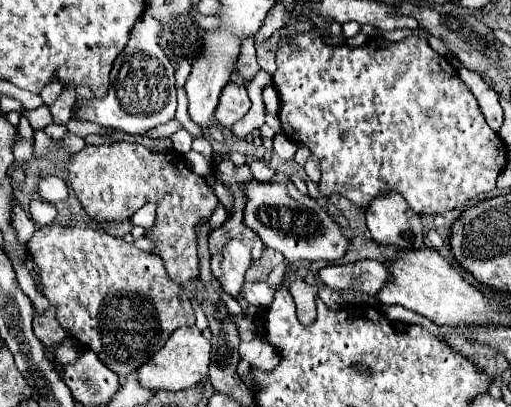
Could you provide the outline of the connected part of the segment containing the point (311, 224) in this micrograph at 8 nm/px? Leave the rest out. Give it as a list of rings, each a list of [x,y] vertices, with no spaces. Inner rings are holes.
[[[277,173],[267,183],[253,179],[243,185],[243,193],[247,197],[243,223],[261,237],[265,247],[281,251],[289,263],[301,259],[319,261],[323,259],[323,253],[325,261],[337,261],[345,255],[349,239],[341,233],[339,225],[331,221],[327,211],[323,211],[315,199],[299,193],[297,187],[287,179],[287,175]],[[321,245],[325,245],[325,251]]]

